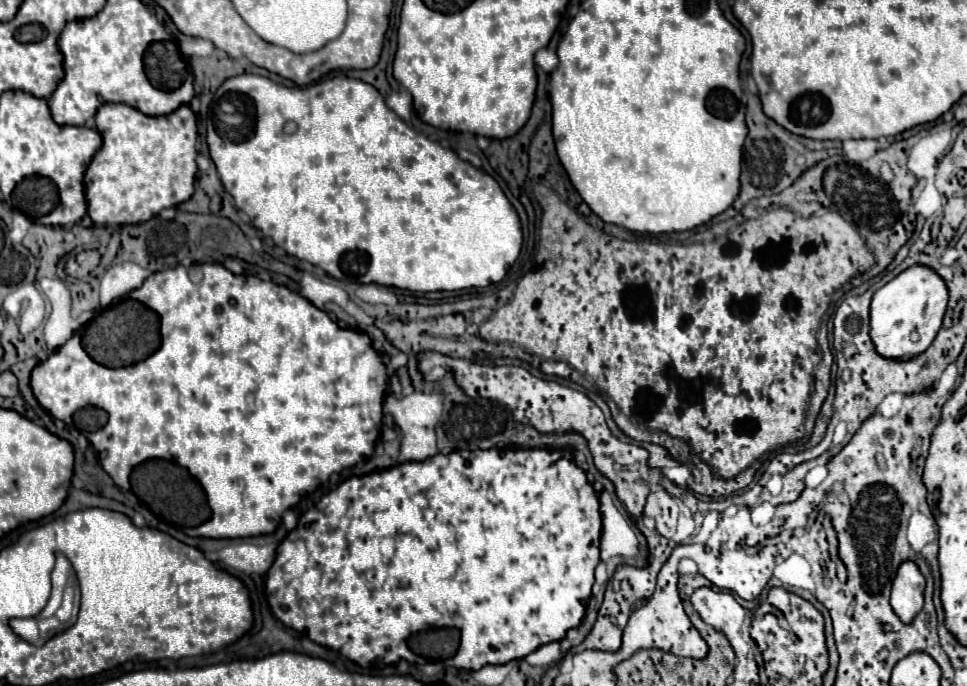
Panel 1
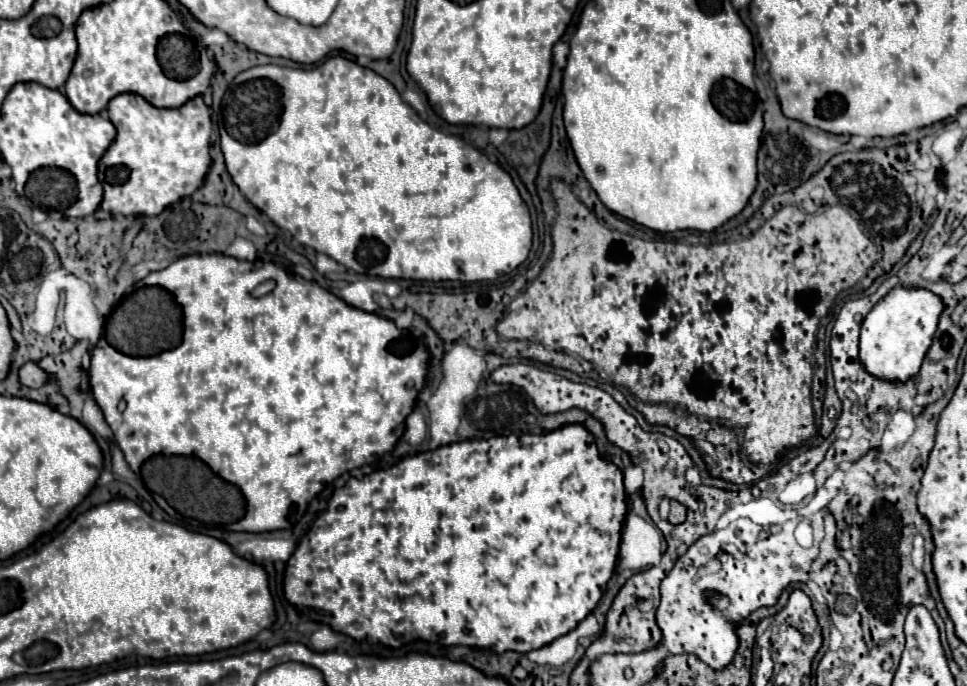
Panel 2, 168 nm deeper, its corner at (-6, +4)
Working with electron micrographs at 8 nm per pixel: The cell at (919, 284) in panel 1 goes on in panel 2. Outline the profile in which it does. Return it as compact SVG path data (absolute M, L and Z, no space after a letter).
M894 288L870 310L860 326L858 358L864 370L888 382L906 382L914 378L920 372L922 360L932 344L942 308L942 300L924 288Z

